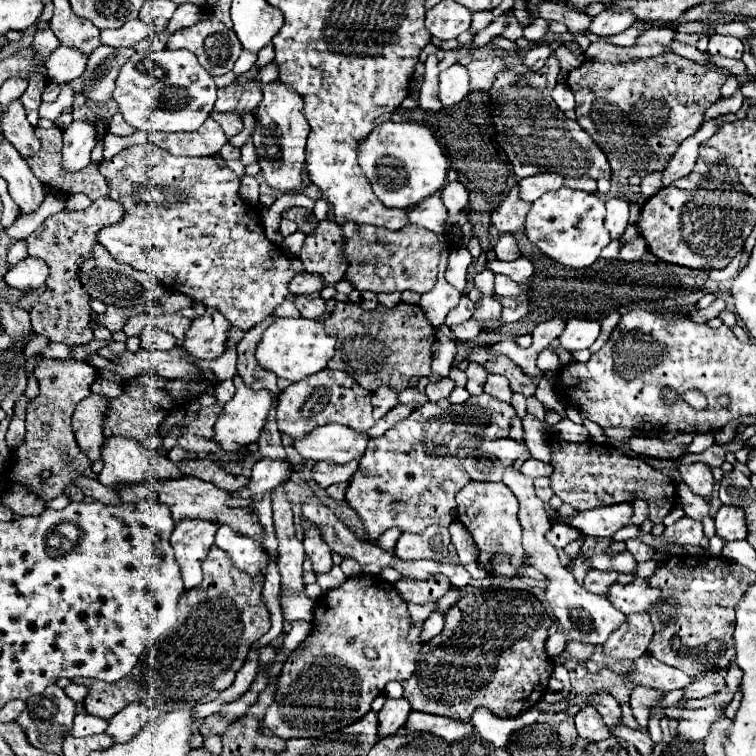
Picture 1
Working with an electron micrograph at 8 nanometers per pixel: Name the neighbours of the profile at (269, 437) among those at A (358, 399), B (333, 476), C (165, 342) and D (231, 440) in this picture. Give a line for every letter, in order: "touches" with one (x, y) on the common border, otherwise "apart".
A: touches (276, 424)
B: apart
C: apart
D: touches (263, 425)

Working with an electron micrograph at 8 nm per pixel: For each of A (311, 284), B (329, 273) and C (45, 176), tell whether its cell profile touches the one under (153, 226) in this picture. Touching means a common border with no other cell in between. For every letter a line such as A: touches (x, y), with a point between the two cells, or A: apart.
A: touches (292, 279)
B: touches (302, 262)
C: touches (104, 178)

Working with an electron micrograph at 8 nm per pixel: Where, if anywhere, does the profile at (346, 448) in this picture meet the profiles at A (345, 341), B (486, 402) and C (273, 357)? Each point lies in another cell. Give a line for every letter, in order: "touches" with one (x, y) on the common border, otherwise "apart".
A: apart
B: touches (365, 450)
C: apart

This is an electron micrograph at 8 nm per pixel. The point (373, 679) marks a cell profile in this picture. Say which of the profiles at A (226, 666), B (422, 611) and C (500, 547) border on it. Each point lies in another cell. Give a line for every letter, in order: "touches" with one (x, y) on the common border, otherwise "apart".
A: apart
B: touches (411, 617)
C: apart

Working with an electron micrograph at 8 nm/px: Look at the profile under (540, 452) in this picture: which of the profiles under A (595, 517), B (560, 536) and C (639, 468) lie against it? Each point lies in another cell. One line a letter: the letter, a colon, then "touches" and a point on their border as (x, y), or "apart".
A: apart
B: apart
C: touches (549, 451)

